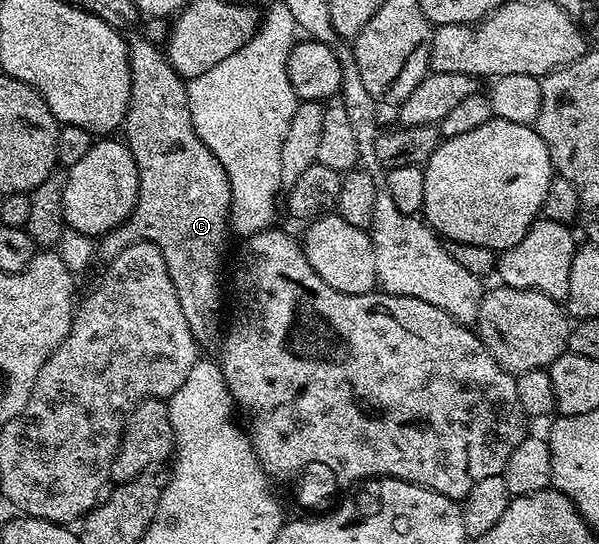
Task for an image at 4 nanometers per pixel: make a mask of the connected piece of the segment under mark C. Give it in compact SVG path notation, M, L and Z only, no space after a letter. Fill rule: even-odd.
M137 34L133 40L127 41L128 61L130 62L130 102L128 113L124 115L122 125L122 136L128 148L132 152L134 162L138 166L138 198L136 199L136 210L128 217L126 229L129 237L136 240L144 240L147 244L158 246L162 250L162 258L166 258L166 270L170 270L170 278L174 282L174 290L178 294L178 306L182 306L182 315L186 318L186 326L190 326L190 334L201 345L208 344L212 339L215 341L222 332L222 320L220 324L220 271L225 271L224 251L228 248L228 236L230 237L230 213L232 210L232 199L230 198L230 182L226 178L226 170L222 170L222 162L214 158L214 154L198 138L194 130L194 122L190 114L190 98L188 97L188 86L185 77L178 75L174 66L168 60L165 49L159 43L152 43L143 34Z

